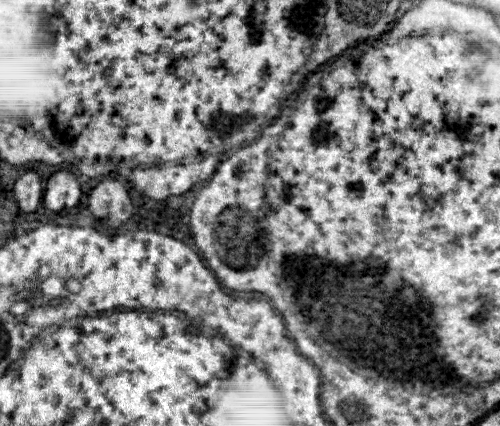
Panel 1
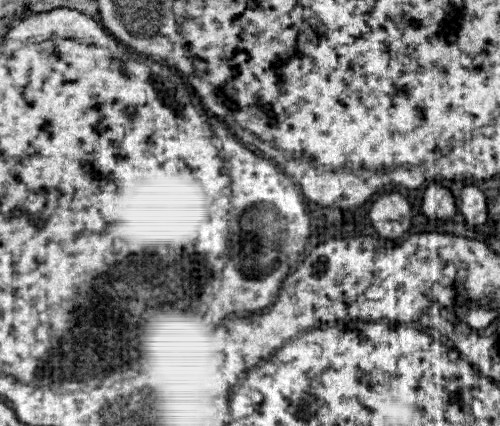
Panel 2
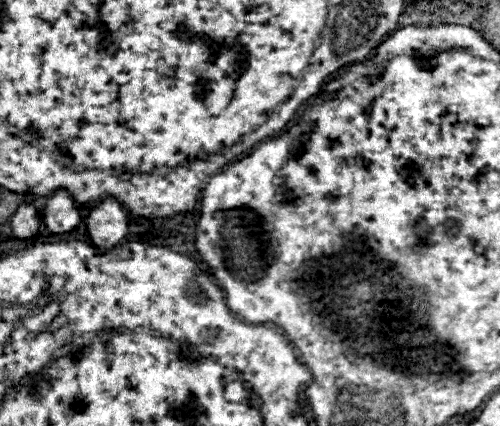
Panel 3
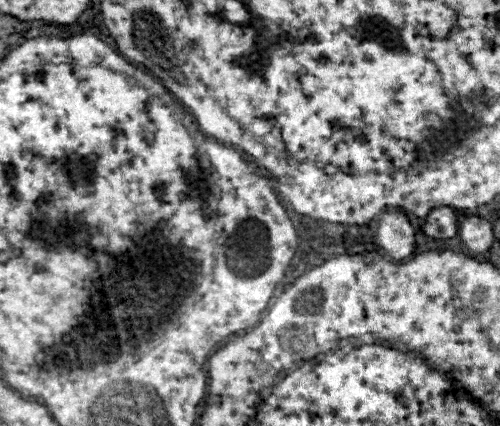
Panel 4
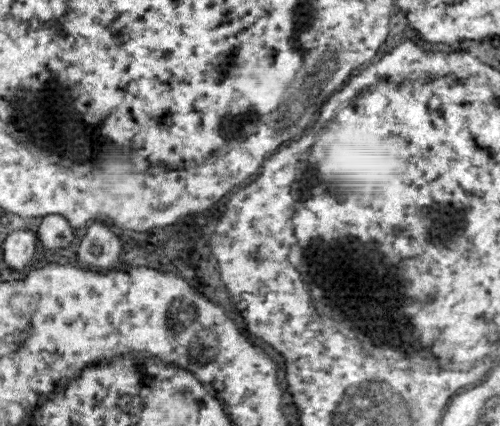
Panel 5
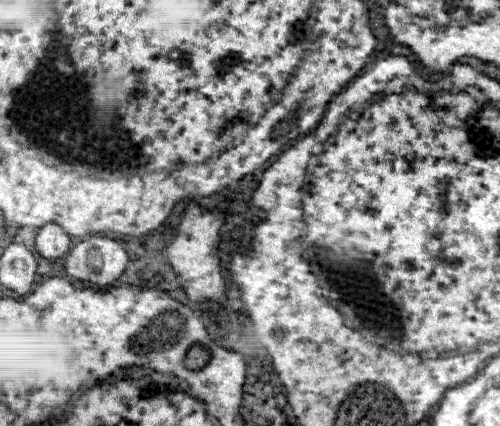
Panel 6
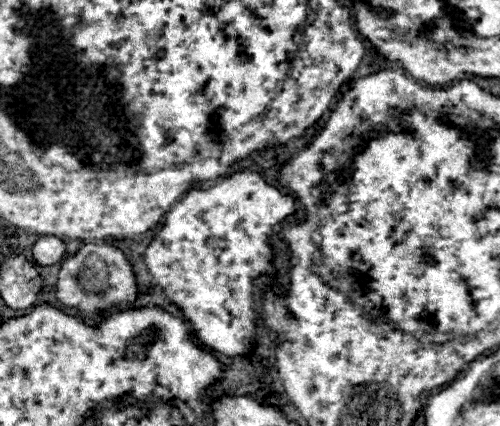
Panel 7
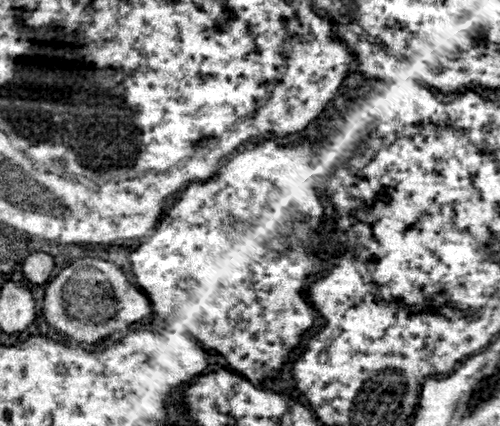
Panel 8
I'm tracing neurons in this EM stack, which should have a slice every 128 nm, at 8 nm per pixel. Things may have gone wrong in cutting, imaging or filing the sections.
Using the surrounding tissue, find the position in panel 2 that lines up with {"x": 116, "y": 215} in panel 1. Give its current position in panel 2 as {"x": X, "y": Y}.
{"x": 383, "y": 215}

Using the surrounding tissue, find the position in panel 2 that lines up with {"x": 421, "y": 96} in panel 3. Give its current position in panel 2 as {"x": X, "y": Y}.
{"x": 78, "y": 96}

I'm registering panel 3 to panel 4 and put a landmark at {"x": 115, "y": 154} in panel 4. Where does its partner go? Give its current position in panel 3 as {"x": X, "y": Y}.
{"x": 384, "y": 154}

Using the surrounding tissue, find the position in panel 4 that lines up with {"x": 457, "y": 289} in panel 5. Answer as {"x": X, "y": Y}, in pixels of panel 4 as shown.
{"x": 42, "y": 289}

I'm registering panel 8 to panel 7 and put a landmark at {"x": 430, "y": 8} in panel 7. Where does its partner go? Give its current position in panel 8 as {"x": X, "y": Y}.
{"x": 426, "y": 14}

